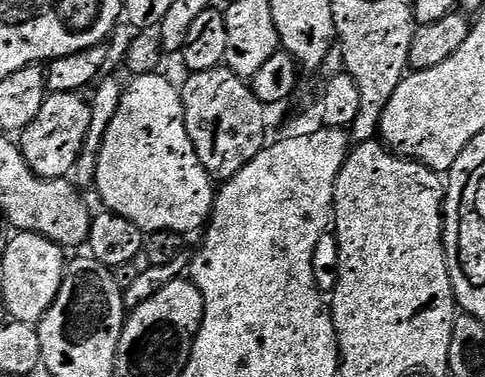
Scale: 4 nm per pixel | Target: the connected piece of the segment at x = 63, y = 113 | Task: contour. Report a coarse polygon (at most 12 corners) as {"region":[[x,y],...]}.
{"region":[[49,93],[18,144],[38,177],[67,178],[90,131],[80,93]]}

